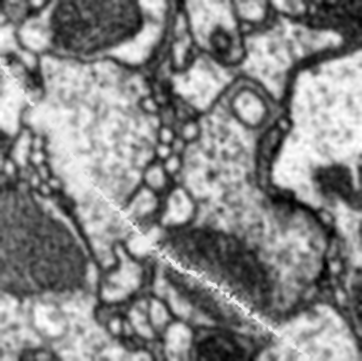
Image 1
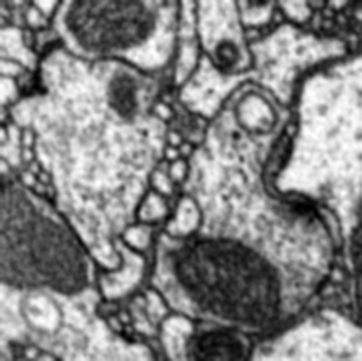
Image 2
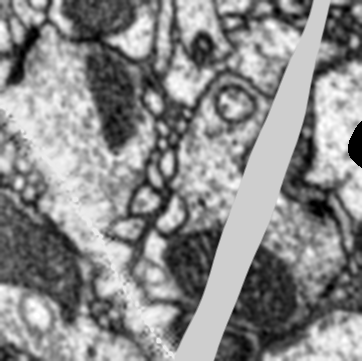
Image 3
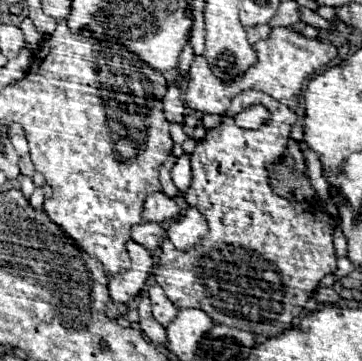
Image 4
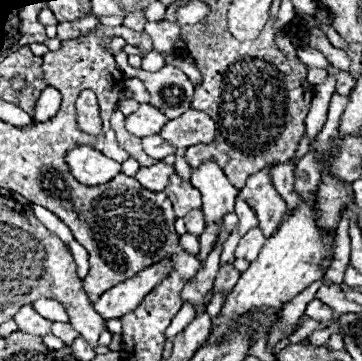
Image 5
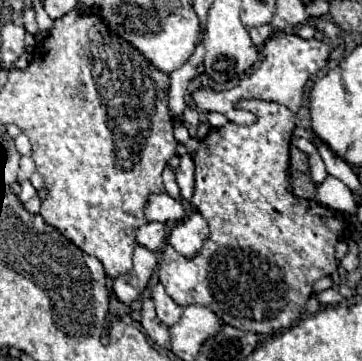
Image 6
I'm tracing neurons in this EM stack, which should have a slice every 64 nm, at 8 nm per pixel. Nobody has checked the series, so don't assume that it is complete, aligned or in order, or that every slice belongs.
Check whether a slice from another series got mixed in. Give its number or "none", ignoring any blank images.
5

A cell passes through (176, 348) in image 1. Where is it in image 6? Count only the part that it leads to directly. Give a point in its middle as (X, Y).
(197, 324)

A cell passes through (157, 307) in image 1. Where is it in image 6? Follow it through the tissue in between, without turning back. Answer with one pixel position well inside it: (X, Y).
(169, 312)

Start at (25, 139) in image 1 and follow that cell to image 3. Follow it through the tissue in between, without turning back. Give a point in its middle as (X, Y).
(4, 157)

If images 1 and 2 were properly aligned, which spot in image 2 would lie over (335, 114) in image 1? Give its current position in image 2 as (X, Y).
(340, 119)

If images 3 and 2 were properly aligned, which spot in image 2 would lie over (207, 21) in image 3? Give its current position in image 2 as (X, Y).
(232, 33)

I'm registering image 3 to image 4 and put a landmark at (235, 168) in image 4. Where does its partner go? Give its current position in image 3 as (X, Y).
(216, 158)

